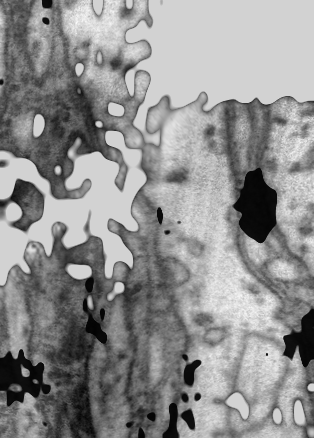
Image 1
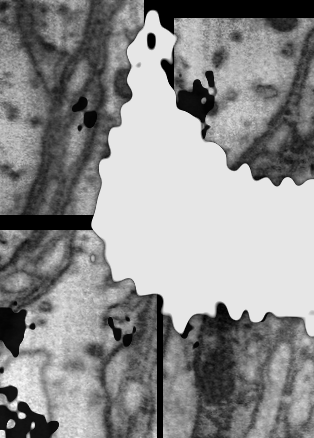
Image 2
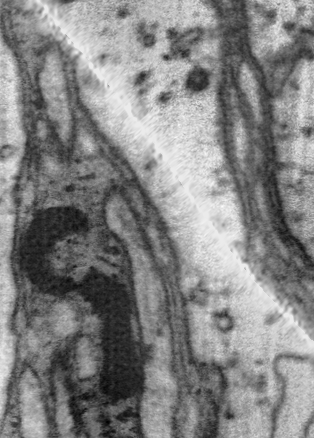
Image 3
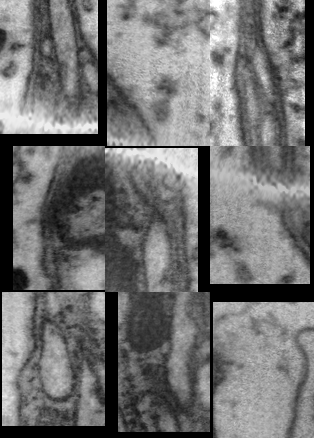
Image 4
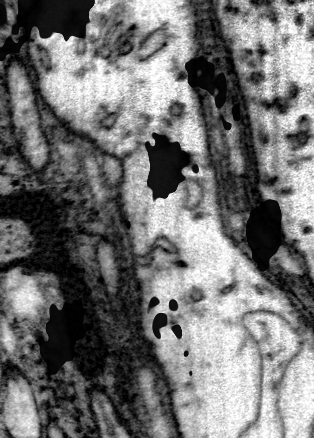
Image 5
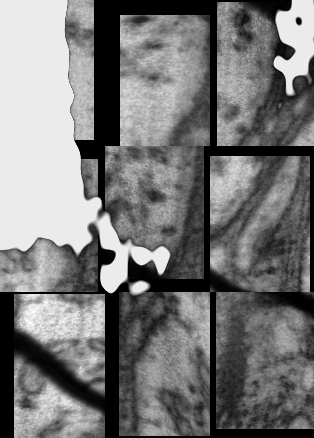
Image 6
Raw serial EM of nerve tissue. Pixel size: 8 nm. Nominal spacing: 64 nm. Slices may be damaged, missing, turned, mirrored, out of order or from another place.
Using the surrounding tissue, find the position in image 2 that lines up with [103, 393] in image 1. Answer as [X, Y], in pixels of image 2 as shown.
[178, 417]

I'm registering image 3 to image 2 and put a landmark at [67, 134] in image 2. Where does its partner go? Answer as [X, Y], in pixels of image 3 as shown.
[252, 141]

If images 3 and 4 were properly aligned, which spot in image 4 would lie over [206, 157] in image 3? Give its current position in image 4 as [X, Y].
[222, 139]

